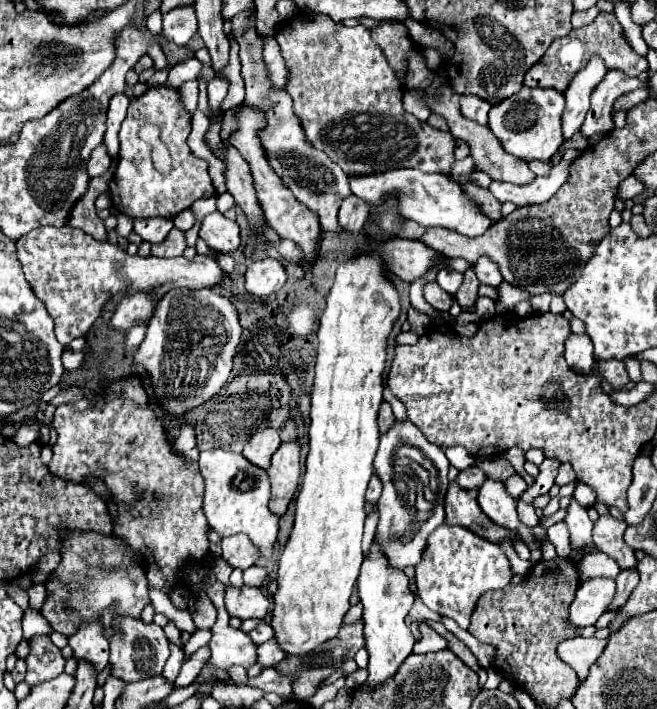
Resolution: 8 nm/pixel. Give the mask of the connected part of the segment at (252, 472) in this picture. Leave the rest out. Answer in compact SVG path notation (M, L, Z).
M221 448L201 452L199 470L205 480L203 512L211 530L215 530L219 536L243 532L259 548L261 558L271 558L279 532L279 516L269 510L271 496L269 474L263 468L251 464L243 454L235 454L229 450L225 452Z

